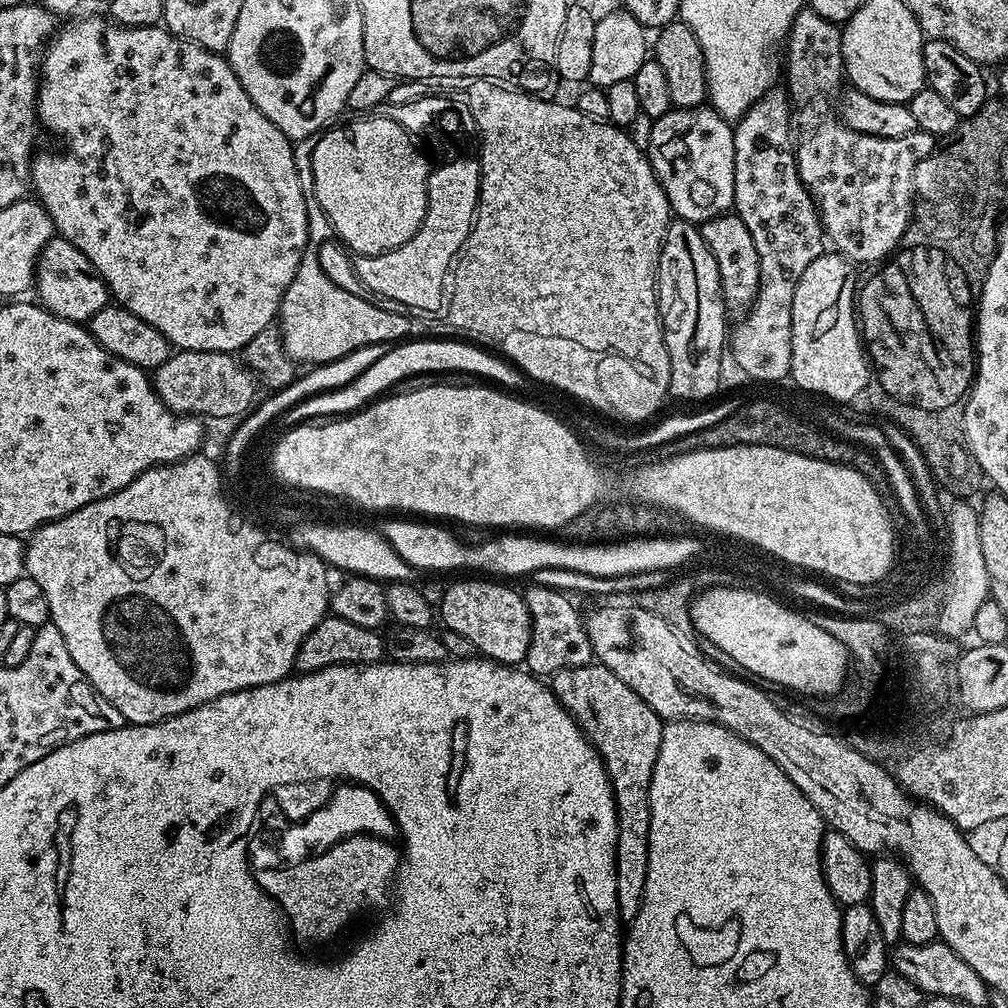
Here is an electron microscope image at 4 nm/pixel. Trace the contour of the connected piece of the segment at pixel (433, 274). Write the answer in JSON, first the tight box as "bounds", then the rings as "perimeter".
{"bounds":[356,232,468,313],"perimeter":[[[419,232],[402,246],[396,247],[396,256],[380,256],[380,260],[364,260],[356,271],[367,291],[373,297],[400,302],[413,313],[430,312],[437,305],[446,304],[446,281],[450,269],[466,242],[468,232]]]}

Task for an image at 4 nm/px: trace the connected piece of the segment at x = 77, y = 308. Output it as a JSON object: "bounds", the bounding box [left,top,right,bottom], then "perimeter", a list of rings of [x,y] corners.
{"bounds":[34,234,110,324],"perimeter":[[[56,234],[49,244],[39,254],[34,273],[35,299],[58,318],[72,320],[75,324],[84,324],[91,320],[98,310],[102,310],[110,303],[108,284],[94,268],[90,258],[78,250],[70,241]]]}

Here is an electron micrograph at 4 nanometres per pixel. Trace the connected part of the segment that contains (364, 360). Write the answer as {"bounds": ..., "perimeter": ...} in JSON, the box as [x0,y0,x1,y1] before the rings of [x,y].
{"bounds":[225,344,391,457],"perimeter":[[[371,344],[368,347],[359,348],[352,351],[348,355],[344,355],[334,362],[315,365],[312,369],[304,375],[299,375],[287,387],[277,389],[271,393],[270,398],[266,399],[260,406],[259,404],[250,412],[247,413],[240,421],[240,425],[236,431],[233,432],[229,442],[226,445],[225,455],[232,452],[237,452],[238,455],[245,457],[248,452],[250,444],[254,438],[262,431],[272,420],[278,420],[280,417],[293,408],[296,404],[300,404],[304,400],[308,400],[311,396],[316,396],[318,393],[332,391],[336,388],[342,388],[349,384],[354,378],[362,374],[364,370],[368,370],[370,366],[378,362],[379,358],[389,352],[391,345],[388,344]]]}

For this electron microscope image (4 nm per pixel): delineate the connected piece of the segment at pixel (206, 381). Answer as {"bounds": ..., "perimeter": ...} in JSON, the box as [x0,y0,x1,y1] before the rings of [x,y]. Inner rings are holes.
{"bounds":[154,350,253,418],"perimeter":[[[176,350],[154,369],[154,387],[171,412],[197,418],[243,417],[253,407],[252,371],[239,355],[206,350]]]}

